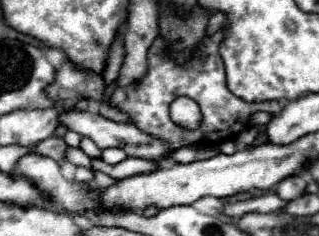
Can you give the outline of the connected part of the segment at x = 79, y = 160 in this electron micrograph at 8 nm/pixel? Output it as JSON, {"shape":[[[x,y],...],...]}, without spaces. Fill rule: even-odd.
{"shape":[[[67,148],[65,158],[67,158],[67,162],[71,162],[71,164],[75,164],[75,166],[85,166],[85,168],[93,170],[93,166],[91,166],[91,158],[89,158],[87,154],[83,154],[81,148]]]}

